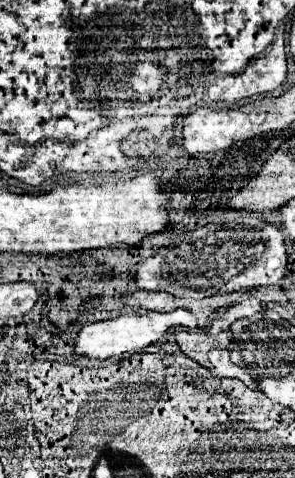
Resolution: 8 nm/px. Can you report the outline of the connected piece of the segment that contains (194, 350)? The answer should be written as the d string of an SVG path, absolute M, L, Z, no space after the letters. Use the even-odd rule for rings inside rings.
M178 330L175 332L176 342L181 349L183 355L191 357L193 361L197 361L199 365L209 369L209 359L207 353L213 348L226 349L230 344L230 335L222 332L214 339L209 339L207 333L201 331Z

